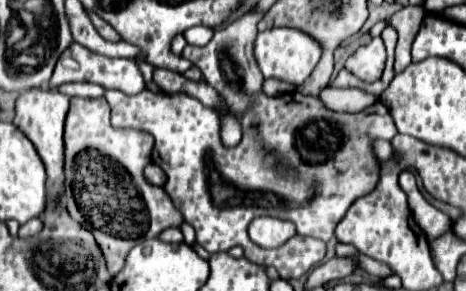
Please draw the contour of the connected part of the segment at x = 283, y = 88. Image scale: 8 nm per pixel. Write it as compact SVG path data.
M264 80L264 84L262 84L262 92L264 94L268 94L268 96L278 96L278 94L284 94L284 92L292 92L294 90L294 86L290 86L290 84L284 84L284 82L280 82L280 80Z

